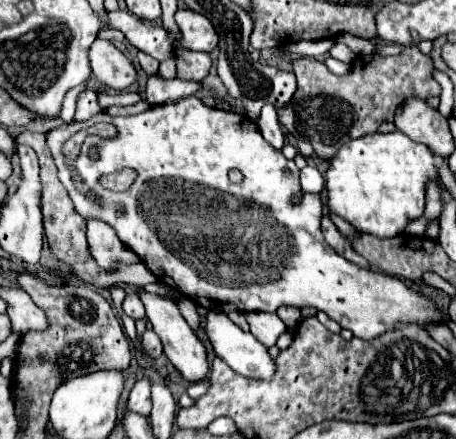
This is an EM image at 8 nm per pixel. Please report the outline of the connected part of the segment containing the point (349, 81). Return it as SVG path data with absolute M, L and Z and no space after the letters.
M416 45L402 47L402 53L396 57L360 55L350 73L342 77L330 73L322 61L312 57L298 57L292 61L292 71L298 89L290 103L278 107L278 121L294 139L308 141L324 161L332 161L334 153L338 153L344 143L376 133L380 123L392 121L398 105L408 97L428 99L440 95L432 59Z

